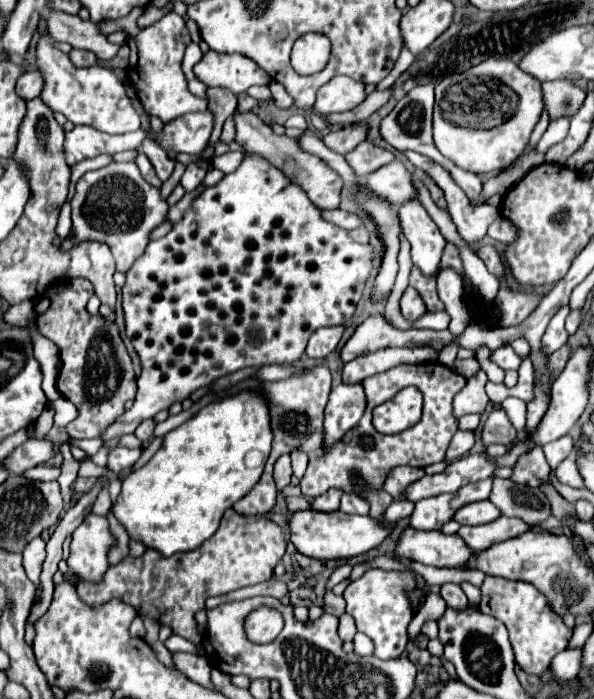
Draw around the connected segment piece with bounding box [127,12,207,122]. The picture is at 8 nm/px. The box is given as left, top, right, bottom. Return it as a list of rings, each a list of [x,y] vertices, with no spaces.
[[[171,12],[163,18],[163,26],[159,26],[159,22],[157,22],[127,40],[127,44],[131,48],[127,76],[137,92],[137,98],[141,100],[143,108],[149,114],[161,118],[163,122],[169,122],[187,112],[207,110],[207,100],[189,92],[185,76],[181,72],[181,58],[183,58],[189,42],[191,42],[191,38],[189,38],[185,20],[175,12]]]

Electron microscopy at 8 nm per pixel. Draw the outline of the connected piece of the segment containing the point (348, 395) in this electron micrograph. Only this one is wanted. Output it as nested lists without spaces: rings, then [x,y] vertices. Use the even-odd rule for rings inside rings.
[[[339,384],[333,388],[323,414],[327,448],[331,448],[331,444],[339,442],[353,426],[357,426],[365,412],[365,404],[365,392],[361,384]]]

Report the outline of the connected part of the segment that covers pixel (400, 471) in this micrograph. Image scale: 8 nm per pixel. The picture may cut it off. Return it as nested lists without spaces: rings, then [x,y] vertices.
[[[399,466],[399,468],[393,468],[389,474],[387,474],[387,480],[383,484],[383,488],[395,498],[395,500],[405,500],[403,498],[403,490],[419,480],[423,476],[423,468],[411,468],[411,466]]]

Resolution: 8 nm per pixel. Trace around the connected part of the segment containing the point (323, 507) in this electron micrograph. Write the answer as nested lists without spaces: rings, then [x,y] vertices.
[[[331,488],[331,490],[327,490],[323,496],[317,496],[315,500],[313,500],[313,510],[319,510],[319,512],[335,512],[335,510],[339,510],[339,500],[341,500],[341,496],[343,496],[343,492],[339,492],[339,488]]]

